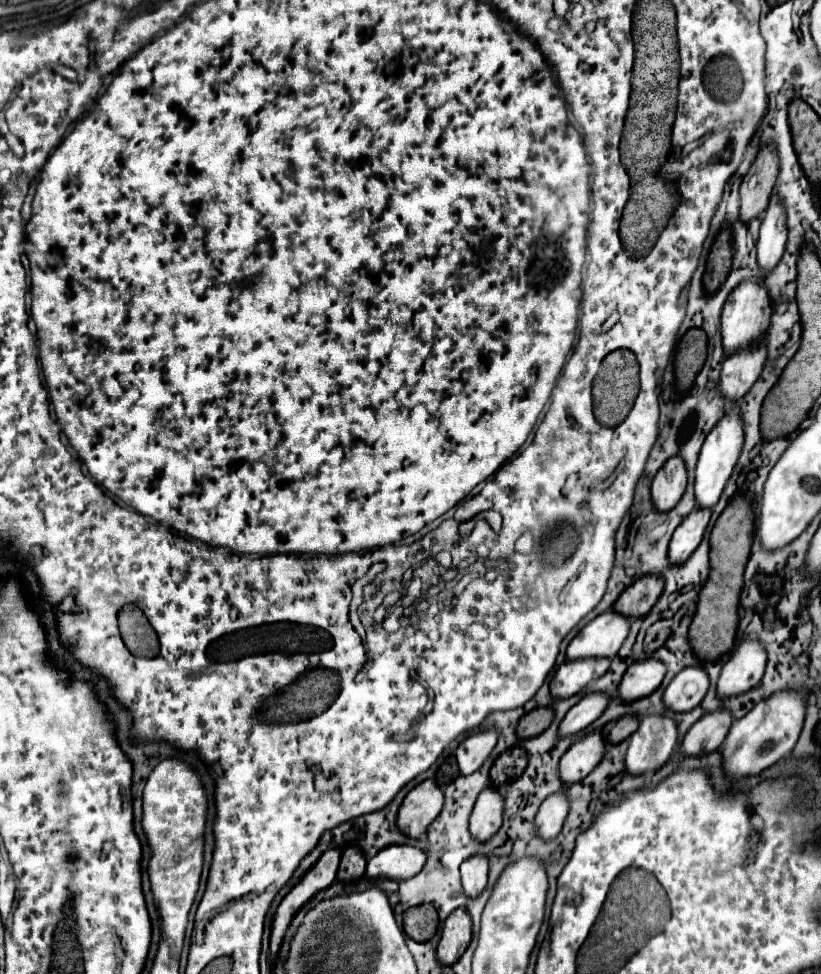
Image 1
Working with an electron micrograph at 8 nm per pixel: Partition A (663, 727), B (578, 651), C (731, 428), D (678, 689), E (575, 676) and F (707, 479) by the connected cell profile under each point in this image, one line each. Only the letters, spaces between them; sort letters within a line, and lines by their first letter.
A
B
C F
D
E

